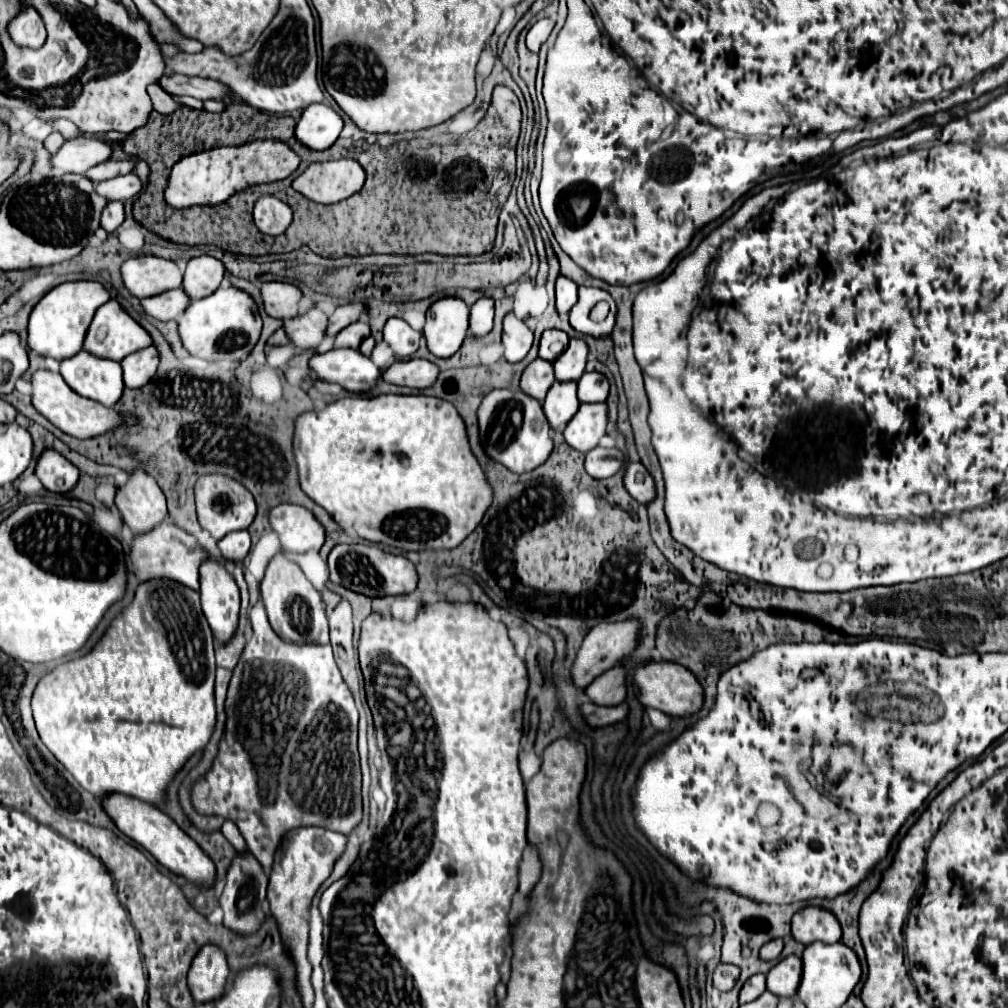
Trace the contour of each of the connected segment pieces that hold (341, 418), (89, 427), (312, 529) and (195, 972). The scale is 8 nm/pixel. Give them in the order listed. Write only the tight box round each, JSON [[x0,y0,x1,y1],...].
[[294,397,494,551],[32,371,138,439],[270,503,324,553],[188,945,230,1005]]

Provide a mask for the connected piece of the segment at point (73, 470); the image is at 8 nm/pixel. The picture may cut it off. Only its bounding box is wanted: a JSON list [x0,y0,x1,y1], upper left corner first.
[36,449,80,493]

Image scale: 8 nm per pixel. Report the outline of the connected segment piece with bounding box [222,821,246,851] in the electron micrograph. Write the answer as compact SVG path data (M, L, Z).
M224 821L224 825L222 825L222 835L224 835L232 845L234 845L236 851L246 849L246 841L244 841L242 833L236 829L236 825L234 825L232 821Z

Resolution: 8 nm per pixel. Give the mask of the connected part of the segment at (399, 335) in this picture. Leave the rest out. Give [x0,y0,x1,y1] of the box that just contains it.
[384,317,422,359]

